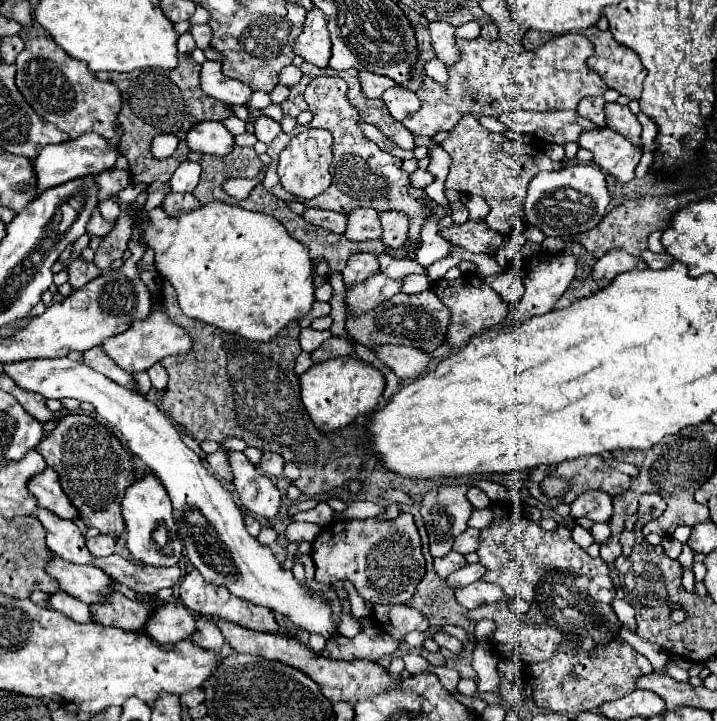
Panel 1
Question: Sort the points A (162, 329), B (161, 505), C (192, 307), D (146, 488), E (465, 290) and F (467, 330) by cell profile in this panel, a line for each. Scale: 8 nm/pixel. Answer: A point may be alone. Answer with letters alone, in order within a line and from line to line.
A
B D
C
E F

